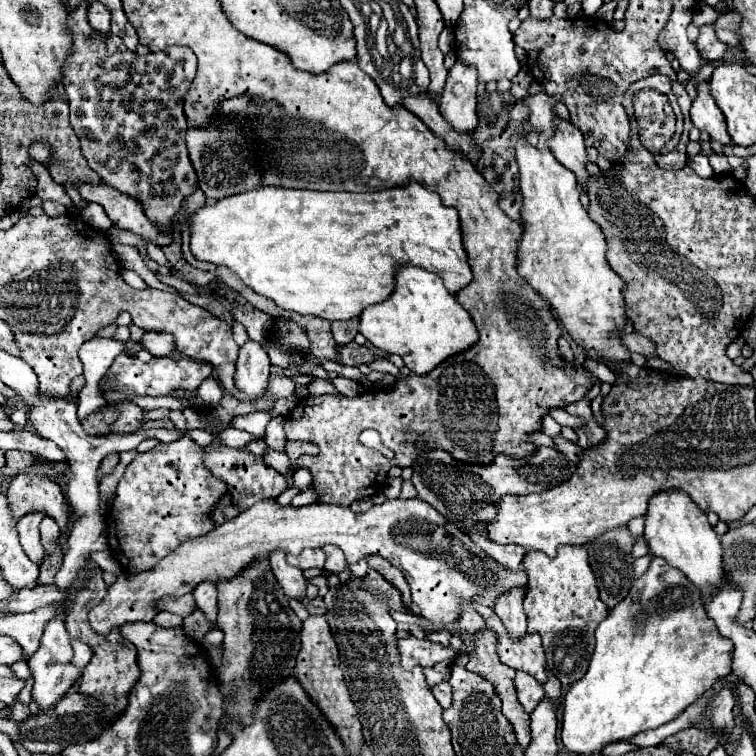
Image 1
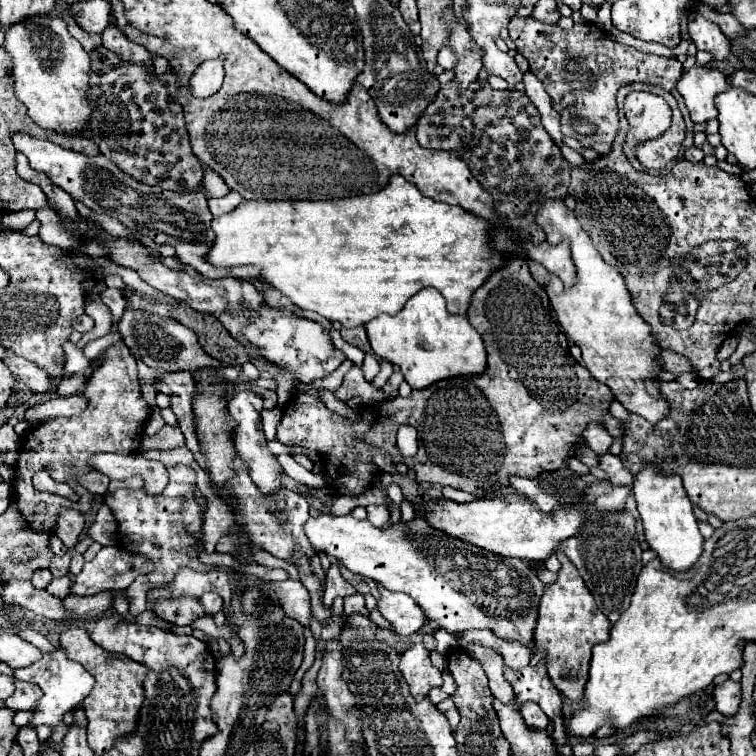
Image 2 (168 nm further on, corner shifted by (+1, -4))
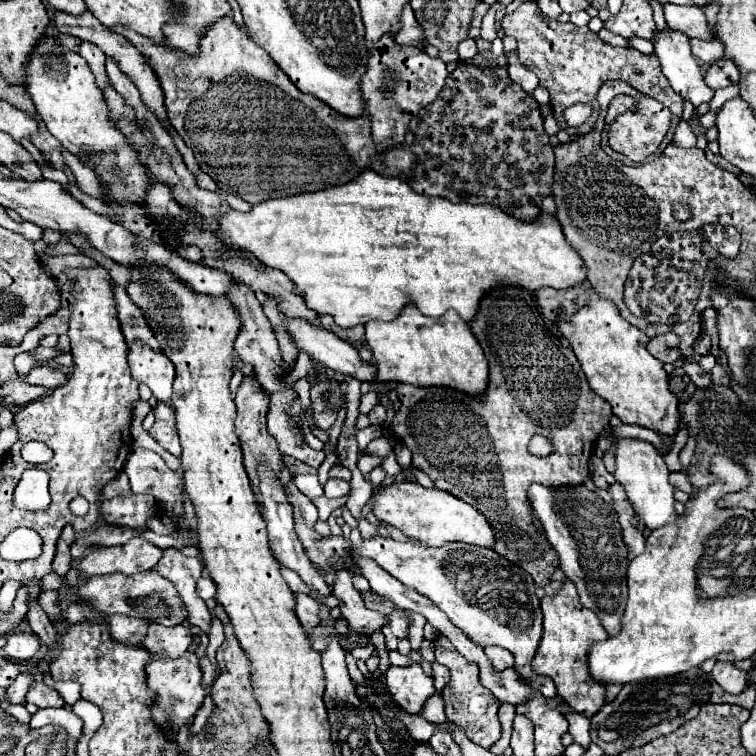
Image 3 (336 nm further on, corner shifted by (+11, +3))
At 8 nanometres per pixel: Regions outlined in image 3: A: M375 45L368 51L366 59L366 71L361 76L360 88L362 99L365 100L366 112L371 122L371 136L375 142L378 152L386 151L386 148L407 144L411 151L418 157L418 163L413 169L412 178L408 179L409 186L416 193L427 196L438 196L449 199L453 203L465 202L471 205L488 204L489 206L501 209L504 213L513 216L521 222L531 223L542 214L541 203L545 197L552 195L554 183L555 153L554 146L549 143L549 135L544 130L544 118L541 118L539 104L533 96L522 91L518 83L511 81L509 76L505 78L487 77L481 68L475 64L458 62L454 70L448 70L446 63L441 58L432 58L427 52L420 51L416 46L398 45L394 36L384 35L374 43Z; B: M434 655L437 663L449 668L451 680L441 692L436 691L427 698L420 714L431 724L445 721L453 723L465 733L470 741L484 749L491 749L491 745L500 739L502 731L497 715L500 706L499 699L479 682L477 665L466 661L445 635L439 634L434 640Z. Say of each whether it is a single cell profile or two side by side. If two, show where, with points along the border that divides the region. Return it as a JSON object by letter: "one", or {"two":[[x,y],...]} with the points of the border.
{"A":{"two":[[449,71],[434,99],[409,121],[403,138],[404,143]]},"B":{"two":[[440,692],[443,706],[446,720]]}}

